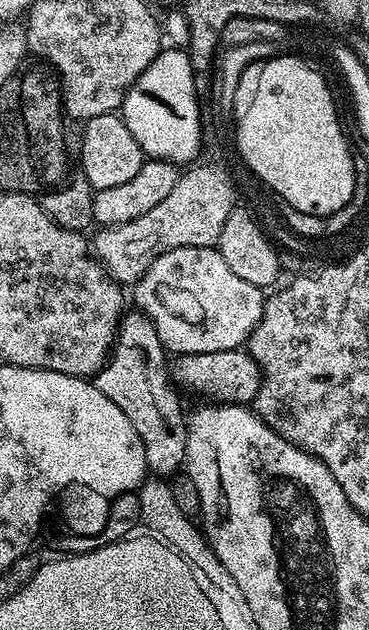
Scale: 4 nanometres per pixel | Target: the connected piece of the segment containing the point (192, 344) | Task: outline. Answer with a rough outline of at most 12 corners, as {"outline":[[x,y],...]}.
{"outline":[[175,247],[132,286],[170,354],[244,346],[262,286],[216,247]]}

